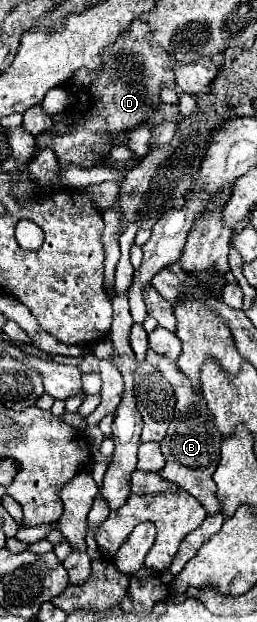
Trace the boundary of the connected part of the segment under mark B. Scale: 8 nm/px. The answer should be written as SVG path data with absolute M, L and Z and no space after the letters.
M149 350L146 362L155 366L169 380L169 384L173 386L173 392L177 396L175 418L169 426L165 440L161 442L161 452L167 460L165 468L161 470L161 476L165 480L177 482L183 490L187 490L191 496L195 496L201 502L201 506L207 510L207 514L219 514L221 502L215 496L217 486L213 482L213 472L219 464L219 450L221 450L223 436L221 436L221 432L217 432L217 426L213 424L213 416L205 404L205 398L199 388L197 388L197 392L193 392L193 384L189 384L189 380L185 380L185 376L181 376L181 370L177 368L177 364L173 360Z

